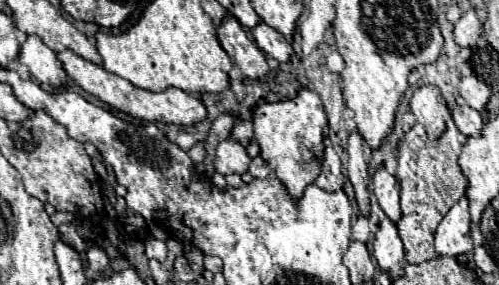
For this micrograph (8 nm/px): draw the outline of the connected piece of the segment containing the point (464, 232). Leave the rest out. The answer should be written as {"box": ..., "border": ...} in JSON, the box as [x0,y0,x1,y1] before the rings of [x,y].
{"box":[435,199,473,255],"border":[[[467,199],[457,201],[449,213],[443,217],[435,231],[435,253],[437,255],[463,255],[473,251],[473,241],[469,237],[469,211]]]}

